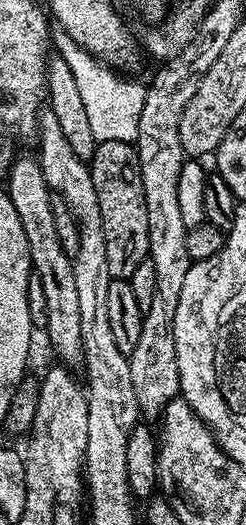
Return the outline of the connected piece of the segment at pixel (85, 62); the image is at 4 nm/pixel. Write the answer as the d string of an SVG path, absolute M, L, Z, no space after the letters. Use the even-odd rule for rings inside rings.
M61 29L52 35L52 47L57 58L63 59L68 69L72 69L72 78L76 81L80 98L84 100L84 110L92 128L95 144L104 141L124 141L137 144L140 133L140 113L143 112L147 84L137 83L115 68L106 66L102 60L88 54L83 47L71 42L68 33Z

